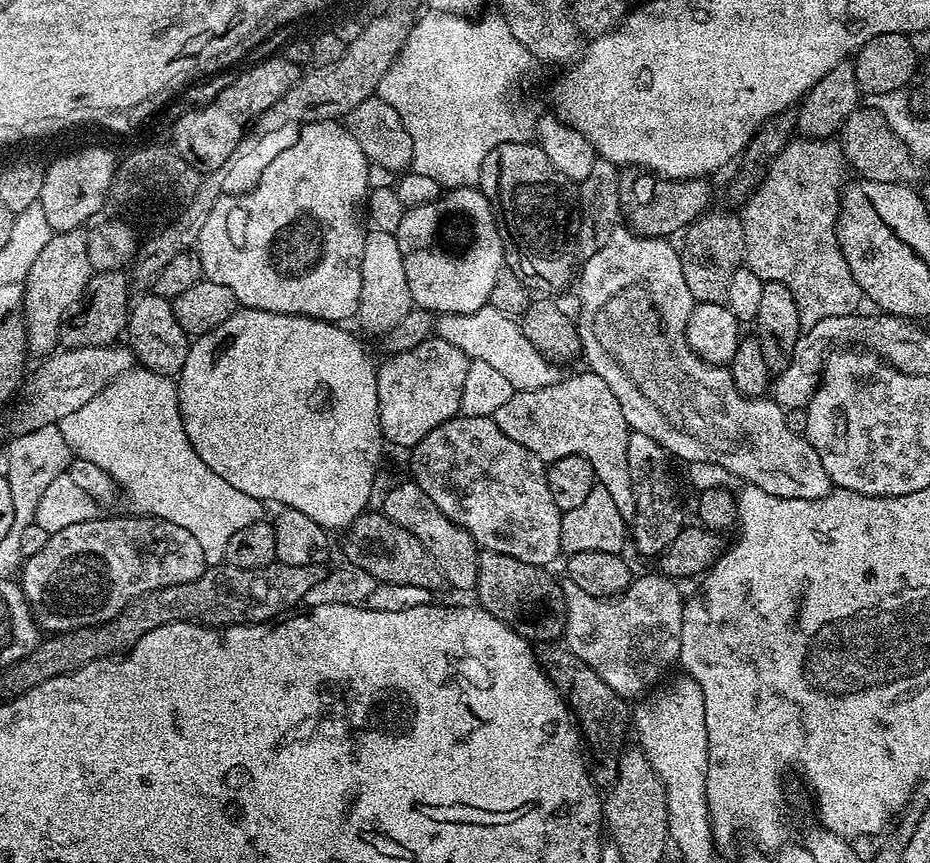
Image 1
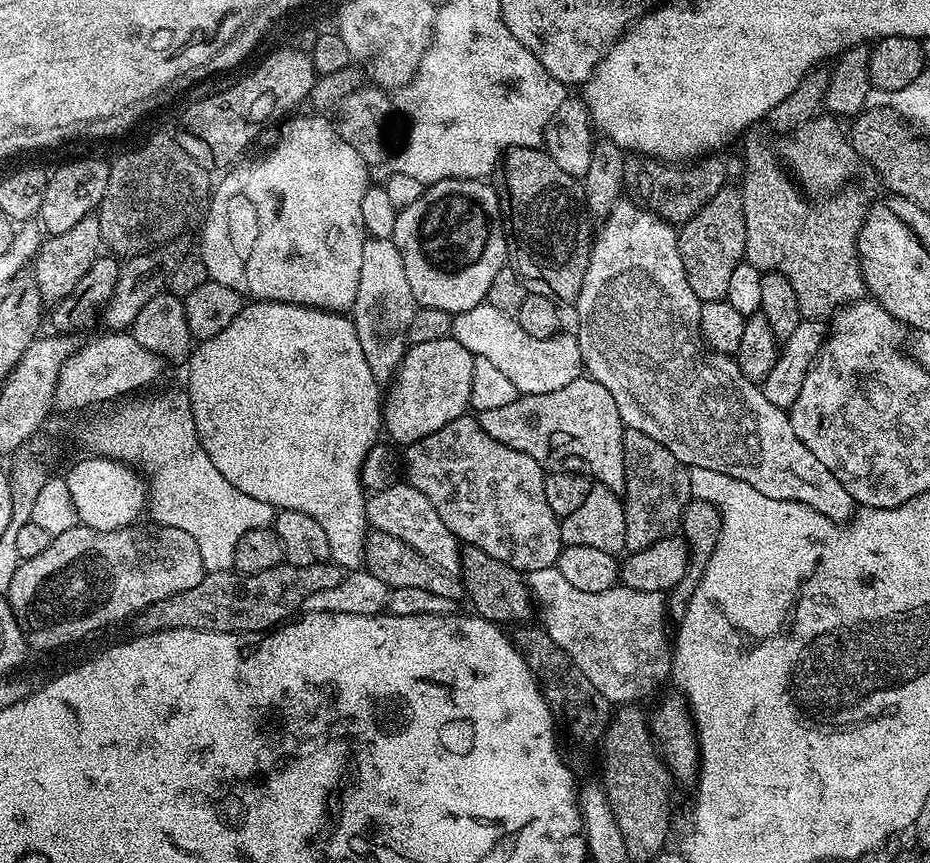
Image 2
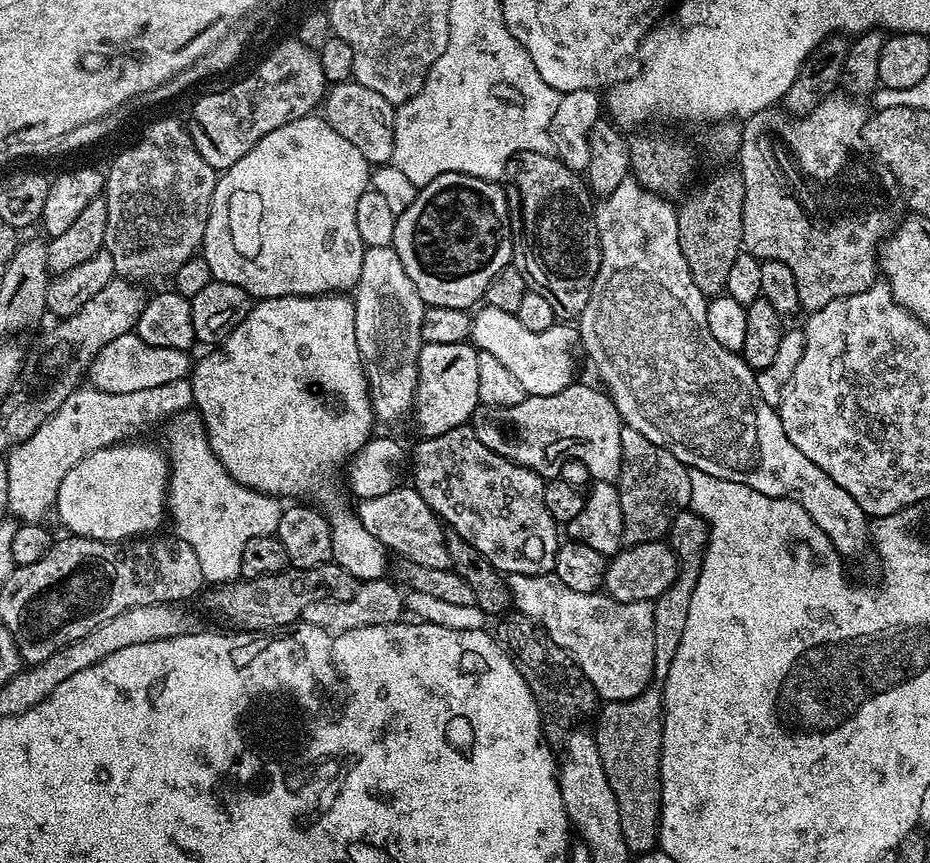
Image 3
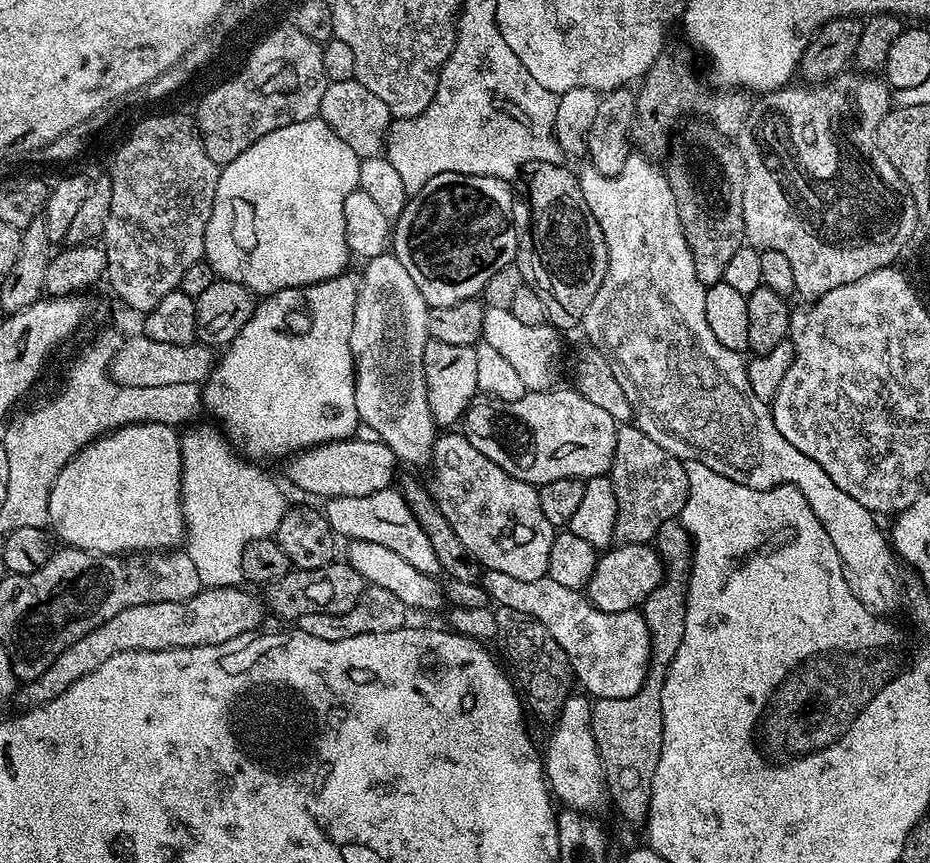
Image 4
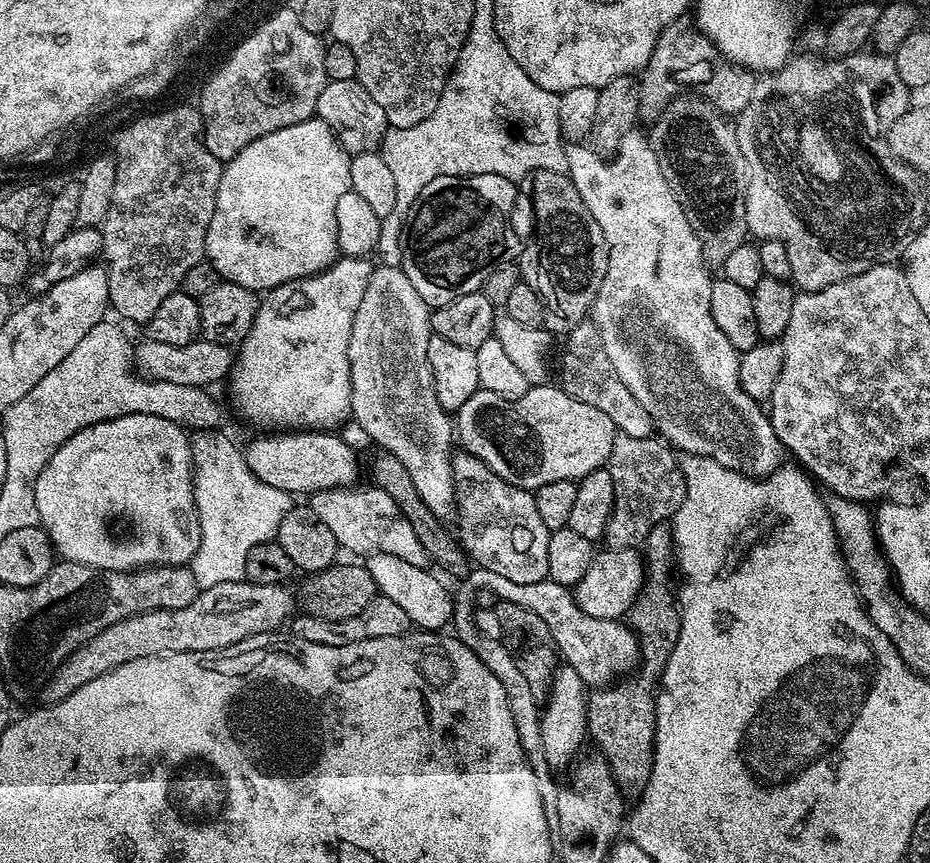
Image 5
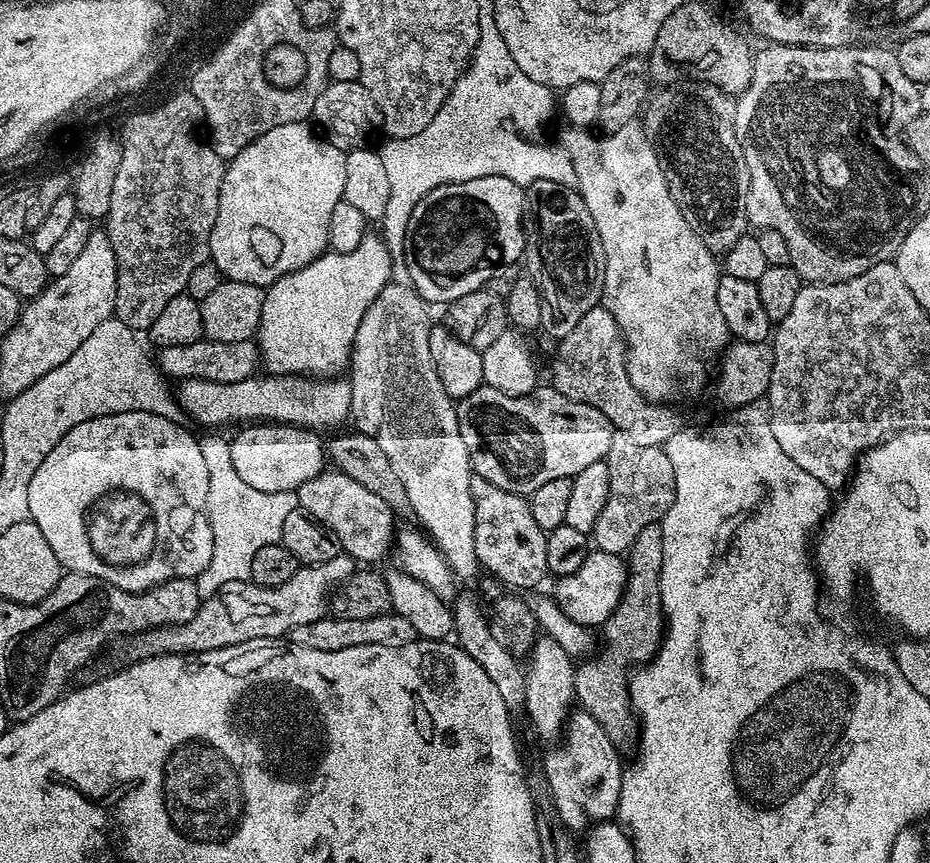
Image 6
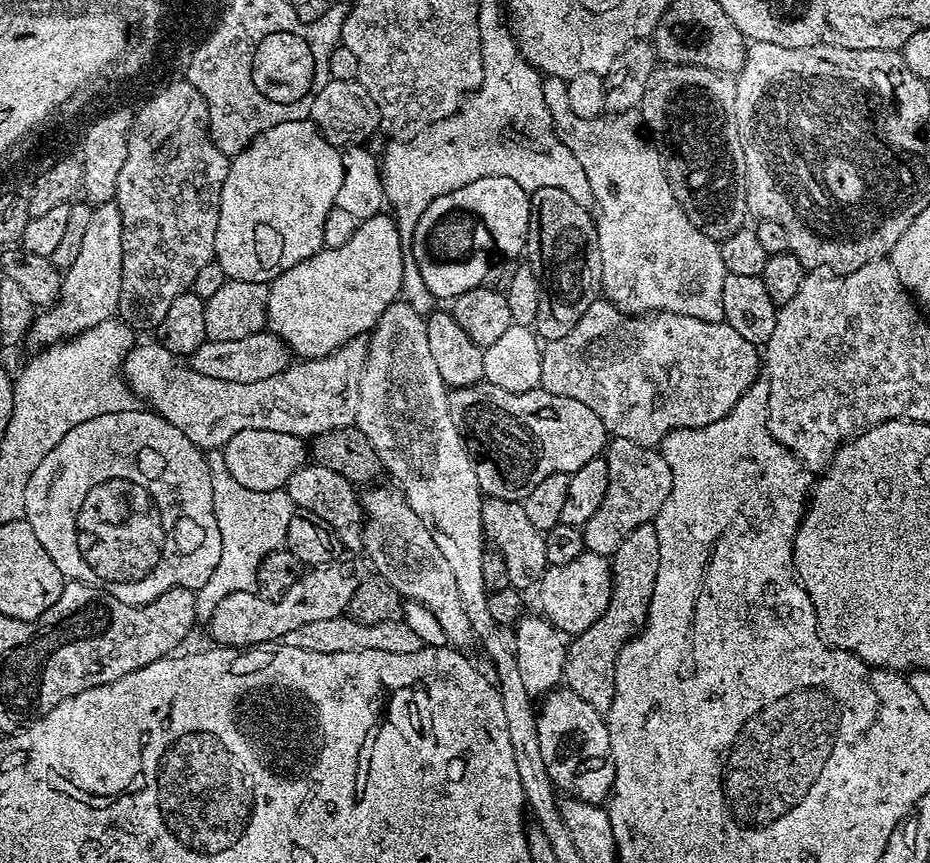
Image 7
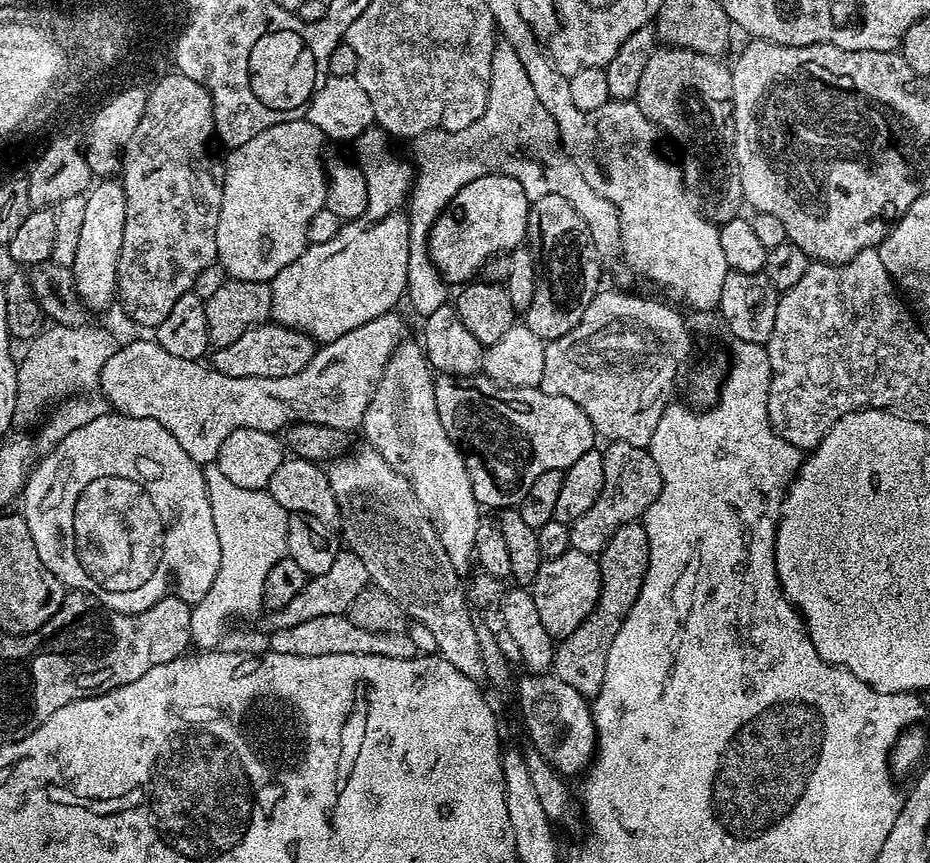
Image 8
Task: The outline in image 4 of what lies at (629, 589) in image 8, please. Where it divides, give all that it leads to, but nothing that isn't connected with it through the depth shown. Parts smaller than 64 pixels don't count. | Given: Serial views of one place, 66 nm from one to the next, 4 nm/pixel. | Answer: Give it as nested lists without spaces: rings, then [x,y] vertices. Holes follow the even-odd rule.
[[[680,519],[662,522],[658,530],[654,547],[660,553],[666,569],[664,581],[652,594],[645,598],[642,613],[646,626],[649,627],[649,638],[652,643],[651,664],[644,685],[633,697],[597,699],[592,706],[592,729],[594,742],[598,746],[598,754],[604,763],[604,777],[608,783],[608,795],[611,807],[620,811],[620,816],[628,824],[643,825],[648,819],[650,810],[650,790],[654,770],[658,766],[658,758],[662,754],[662,686],[666,682],[666,674],[670,670],[670,662],[674,662],[674,654],[678,654],[678,646],[682,646],[682,638],[686,634],[686,598],[688,597],[688,576],[692,573],[692,536]]]

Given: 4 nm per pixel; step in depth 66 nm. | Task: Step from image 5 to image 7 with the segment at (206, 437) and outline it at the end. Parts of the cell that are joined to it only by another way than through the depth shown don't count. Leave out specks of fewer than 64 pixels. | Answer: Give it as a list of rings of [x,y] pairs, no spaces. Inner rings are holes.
[[[223,451],[207,453],[212,485],[214,486],[214,514],[218,518],[218,534],[222,534],[222,554],[214,574],[196,592],[197,621],[206,622],[212,611],[226,598],[226,594],[250,592],[256,588],[258,566],[266,554],[285,547],[294,505],[287,491],[261,492],[240,486],[226,468]]]

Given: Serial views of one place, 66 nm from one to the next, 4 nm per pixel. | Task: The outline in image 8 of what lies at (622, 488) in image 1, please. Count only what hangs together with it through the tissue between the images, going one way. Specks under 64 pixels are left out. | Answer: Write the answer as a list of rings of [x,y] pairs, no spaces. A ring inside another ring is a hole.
[[[483,374],[475,376],[437,375],[434,380],[434,402],[438,418],[464,458],[464,465],[474,490],[474,498],[485,509],[512,510],[526,498],[526,490],[534,486],[538,474],[546,470],[568,468],[582,454],[593,451],[598,437],[592,429],[592,419],[588,417],[570,398],[546,394],[540,387],[506,388],[496,384]]]

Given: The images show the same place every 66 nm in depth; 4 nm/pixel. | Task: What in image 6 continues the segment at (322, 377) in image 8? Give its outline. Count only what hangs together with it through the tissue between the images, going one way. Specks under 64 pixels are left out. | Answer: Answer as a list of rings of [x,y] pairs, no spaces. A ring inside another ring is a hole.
[[[260,374],[251,380],[242,382],[206,382],[205,380],[185,380],[179,385],[178,399],[181,409],[188,412],[208,430],[220,430],[223,424],[241,422],[271,422],[274,424],[299,425],[301,428],[323,430],[322,428],[339,429],[343,420],[349,419],[352,410],[352,385],[344,378],[305,378],[303,376],[273,376]]]

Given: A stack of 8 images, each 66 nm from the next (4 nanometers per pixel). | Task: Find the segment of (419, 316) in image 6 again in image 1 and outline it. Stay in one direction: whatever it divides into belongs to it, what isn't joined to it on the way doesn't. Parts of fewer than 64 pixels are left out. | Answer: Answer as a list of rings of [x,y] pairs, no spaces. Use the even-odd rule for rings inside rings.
[[[372,228],[364,237],[362,250],[362,294],[358,321],[368,332],[383,334],[394,330],[414,307],[410,286],[406,282],[406,266],[402,262],[402,250],[398,250],[395,232],[383,232]]]

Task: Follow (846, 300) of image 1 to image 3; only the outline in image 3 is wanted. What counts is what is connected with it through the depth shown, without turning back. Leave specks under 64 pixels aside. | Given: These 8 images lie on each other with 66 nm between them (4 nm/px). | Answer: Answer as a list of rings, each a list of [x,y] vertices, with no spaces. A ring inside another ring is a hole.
[[[833,94],[827,100],[817,106],[810,114],[805,116],[793,116],[783,114],[784,116],[772,116],[768,112],[755,112],[747,117],[743,125],[744,140],[741,143],[740,155],[738,157],[738,172],[743,177],[745,202],[744,213],[742,214],[742,245],[743,251],[755,256],[757,260],[763,262],[766,260],[777,260],[786,262],[794,273],[794,282],[798,282],[798,298],[800,299],[801,309],[805,313],[816,312],[822,306],[834,302],[838,298],[846,298],[850,294],[862,294],[862,290],[871,288],[878,280],[878,249],[881,243],[888,239],[900,227],[905,215],[906,208],[901,204],[862,204],[862,194],[894,194],[896,179],[894,174],[884,176],[874,170],[874,162],[870,159],[868,145],[864,142],[864,125],[868,122],[870,115],[869,109],[864,109],[859,99],[849,99],[844,94]]]

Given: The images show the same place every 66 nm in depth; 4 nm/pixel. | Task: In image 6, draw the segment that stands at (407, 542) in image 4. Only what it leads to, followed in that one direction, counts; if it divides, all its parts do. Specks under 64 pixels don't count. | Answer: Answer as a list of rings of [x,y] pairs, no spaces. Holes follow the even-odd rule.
[[[325,470],[304,482],[295,494],[299,511],[310,514],[322,522],[322,526],[329,528],[336,535],[341,549],[353,560],[364,566],[372,566],[387,552],[389,555],[394,544],[393,510],[386,502],[382,502],[382,498],[378,498],[378,494],[354,482],[354,478],[335,470]]]

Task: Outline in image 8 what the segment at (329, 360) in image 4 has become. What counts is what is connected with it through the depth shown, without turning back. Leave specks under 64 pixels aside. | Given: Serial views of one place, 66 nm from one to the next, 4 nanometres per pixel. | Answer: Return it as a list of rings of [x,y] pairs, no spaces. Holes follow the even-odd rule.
[[[373,126],[354,141],[356,156],[354,160],[362,169],[368,187],[368,205],[356,220],[347,221],[330,242],[309,244],[304,253],[286,270],[282,270],[272,281],[272,314],[275,323],[305,332],[317,342],[327,342],[358,330],[366,322],[382,314],[393,311],[399,300],[406,296],[408,283],[408,197],[414,183],[414,168],[411,163],[396,160],[392,153],[390,137],[383,128]]]

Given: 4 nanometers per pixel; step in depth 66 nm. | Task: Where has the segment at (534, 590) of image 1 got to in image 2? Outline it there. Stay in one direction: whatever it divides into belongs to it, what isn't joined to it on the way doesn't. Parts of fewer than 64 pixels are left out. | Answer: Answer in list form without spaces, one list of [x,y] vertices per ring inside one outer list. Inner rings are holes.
[[[464,544],[460,550],[460,580],[463,581],[466,600],[472,603],[471,611],[493,624],[508,626],[511,620],[524,622],[534,607],[525,577],[516,568],[506,566],[506,562],[498,562],[498,558],[490,558],[486,550],[478,550],[478,546]]]

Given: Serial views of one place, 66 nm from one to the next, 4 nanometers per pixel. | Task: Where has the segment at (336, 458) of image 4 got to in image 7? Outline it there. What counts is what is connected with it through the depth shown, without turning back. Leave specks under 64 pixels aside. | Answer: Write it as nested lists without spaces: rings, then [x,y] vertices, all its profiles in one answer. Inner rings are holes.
[[[240,430],[224,444],[222,451],[231,477],[240,486],[263,493],[283,489],[294,470],[308,460],[308,446],[301,437],[274,430]]]

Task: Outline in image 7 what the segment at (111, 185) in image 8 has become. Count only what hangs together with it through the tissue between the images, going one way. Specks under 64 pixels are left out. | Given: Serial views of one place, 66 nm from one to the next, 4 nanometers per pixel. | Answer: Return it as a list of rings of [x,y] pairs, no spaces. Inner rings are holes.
[[[115,202],[110,204],[98,204],[92,208],[90,223],[86,234],[82,237],[82,250],[78,258],[63,273],[60,282],[60,296],[56,303],[45,307],[32,322],[27,339],[33,340],[36,346],[51,346],[60,343],[61,340],[71,340],[73,336],[82,334],[98,322],[106,322],[117,315],[120,306],[120,291],[122,291],[122,218]]]

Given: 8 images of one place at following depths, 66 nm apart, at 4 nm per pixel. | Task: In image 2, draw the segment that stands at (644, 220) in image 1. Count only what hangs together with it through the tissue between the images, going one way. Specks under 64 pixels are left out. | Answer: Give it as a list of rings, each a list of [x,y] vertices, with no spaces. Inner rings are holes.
[[[632,154],[624,161],[624,186],[637,201],[643,202],[657,216],[668,221],[673,226],[685,224],[714,194],[725,187],[728,168],[720,154],[712,154],[695,162],[688,162],[681,166],[676,162],[656,160],[653,156]]]

